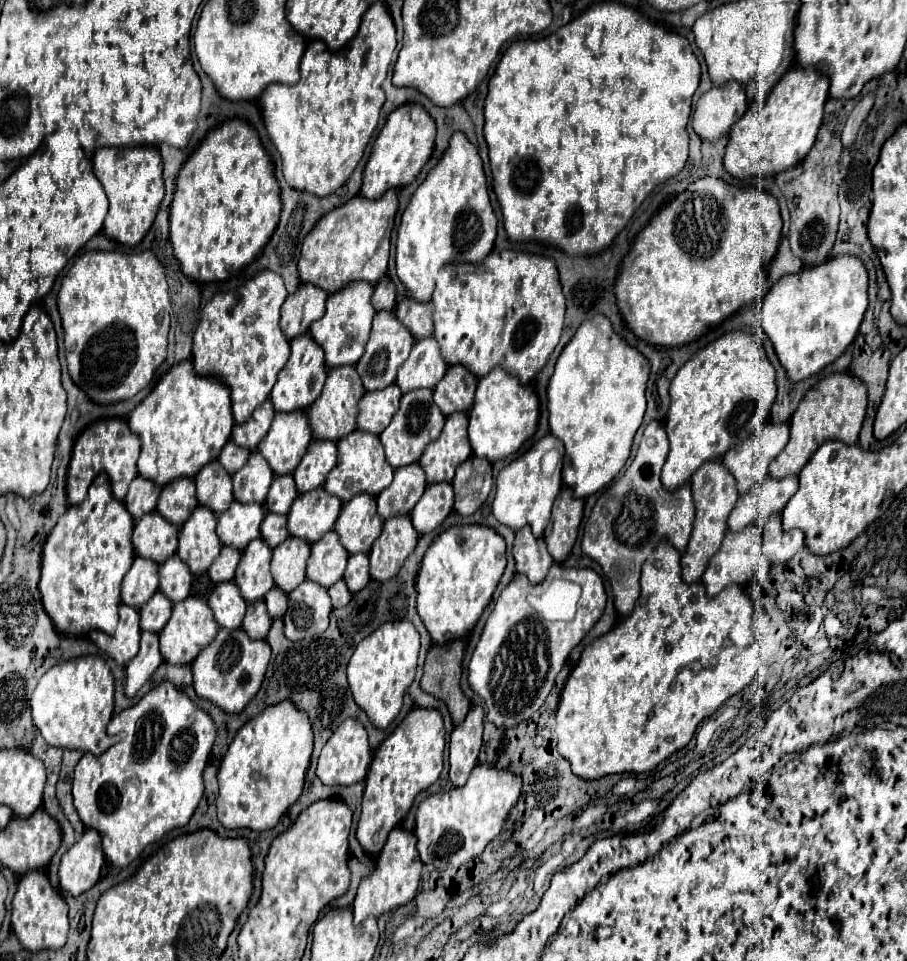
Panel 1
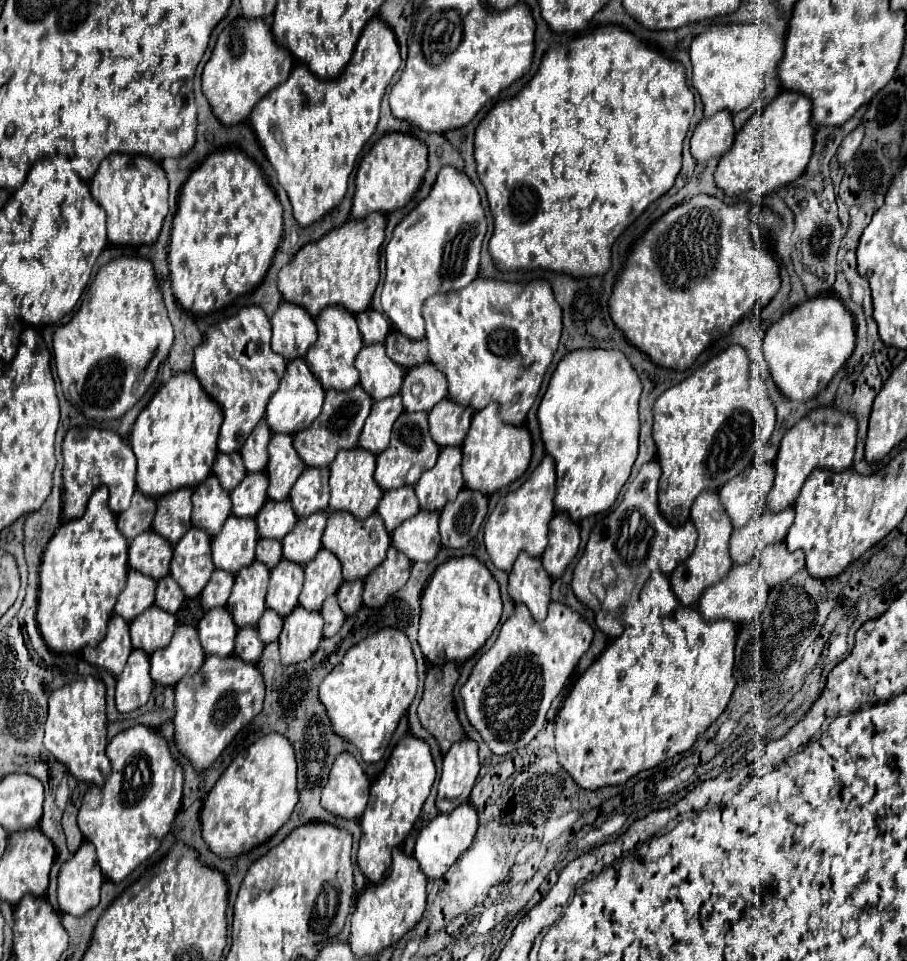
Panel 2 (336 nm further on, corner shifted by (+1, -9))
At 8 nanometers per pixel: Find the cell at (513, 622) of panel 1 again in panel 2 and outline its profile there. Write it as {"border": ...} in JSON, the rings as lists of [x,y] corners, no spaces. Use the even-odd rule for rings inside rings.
{"border":[[[551,603],[549,613],[541,623],[537,623],[529,615],[529,609],[525,605],[515,607],[513,615],[501,625],[497,641],[481,655],[481,659],[473,667],[467,683],[461,687],[461,697],[465,703],[467,717],[495,755],[505,755],[505,753],[523,749],[535,739],[535,735],[545,725],[545,715],[547,715],[553,699],[565,687],[577,661],[589,649],[591,639],[593,639],[593,629],[589,627],[589,623],[585,623],[567,605]]]}

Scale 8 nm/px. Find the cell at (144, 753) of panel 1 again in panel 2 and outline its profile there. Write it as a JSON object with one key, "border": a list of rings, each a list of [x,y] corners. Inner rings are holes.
{"border":[[[145,725],[117,733],[107,745],[113,773],[103,787],[91,787],[79,809],[79,829],[97,847],[101,871],[115,883],[123,881],[141,861],[151,857],[181,807],[183,769],[169,753],[167,741]]]}

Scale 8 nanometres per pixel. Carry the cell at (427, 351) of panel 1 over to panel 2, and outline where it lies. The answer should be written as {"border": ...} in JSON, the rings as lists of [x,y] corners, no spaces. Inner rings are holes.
{"border":[[[431,363],[419,365],[417,369],[411,369],[405,375],[403,387],[401,387],[401,395],[403,395],[403,405],[405,411],[429,411],[433,409],[433,405],[437,405],[441,399],[447,397],[447,379],[445,375]],[[421,383],[421,395],[415,397],[411,395],[411,385]]]}

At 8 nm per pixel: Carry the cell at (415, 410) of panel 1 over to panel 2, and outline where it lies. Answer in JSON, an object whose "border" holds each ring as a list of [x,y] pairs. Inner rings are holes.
{"border":[[[417,411],[417,413],[401,413],[399,419],[393,425],[391,433],[391,443],[389,447],[377,455],[377,469],[375,469],[375,481],[383,491],[391,491],[403,485],[415,485],[419,477],[431,469],[437,461],[439,455],[439,445],[429,435],[427,429],[427,413]]]}

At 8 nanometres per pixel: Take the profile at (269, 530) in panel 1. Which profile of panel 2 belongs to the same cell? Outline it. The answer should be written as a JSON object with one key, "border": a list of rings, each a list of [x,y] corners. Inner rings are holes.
{"border":[[[259,539],[259,545],[257,545],[257,551],[255,551],[255,559],[261,561],[263,565],[267,565],[267,569],[273,569],[283,553],[281,553],[281,541],[275,541],[275,539]]]}

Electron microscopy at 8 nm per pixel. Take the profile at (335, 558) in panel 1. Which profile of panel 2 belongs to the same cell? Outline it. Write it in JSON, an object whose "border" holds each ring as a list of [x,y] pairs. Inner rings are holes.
{"border":[[[321,549],[305,565],[305,583],[299,595],[299,605],[305,607],[307,611],[319,611],[325,597],[335,595],[341,583],[343,577],[339,559],[331,551]]]}

